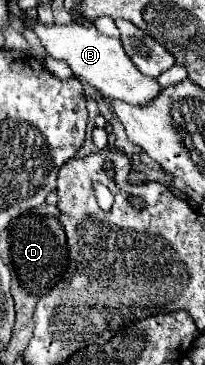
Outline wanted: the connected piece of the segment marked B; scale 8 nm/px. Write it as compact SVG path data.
M30 22L28 26L32 26L36 30L38 38L46 46L48 56L52 56L56 60L66 60L70 64L74 76L80 78L82 82L90 84L92 88L96 88L104 98L122 100L122 102L132 104L132 106L146 106L154 98L160 96L160 92L162 92L160 84L154 78L144 76L134 66L134 62L126 56L122 42L118 38L104 36L96 28L84 28L78 24L42 26L38 22Z

